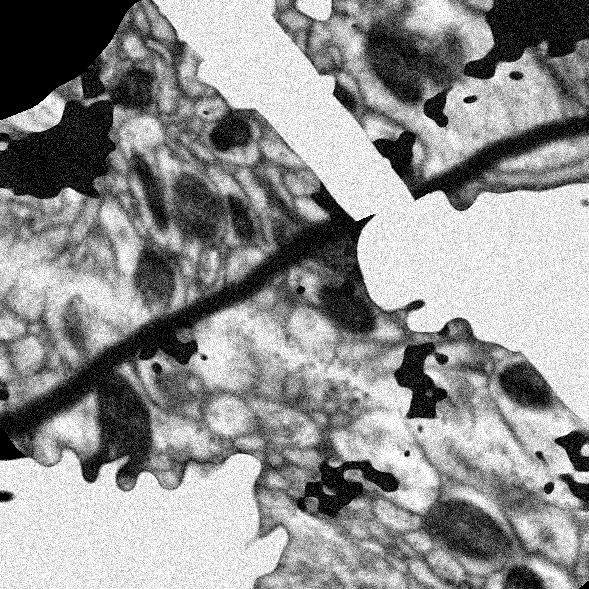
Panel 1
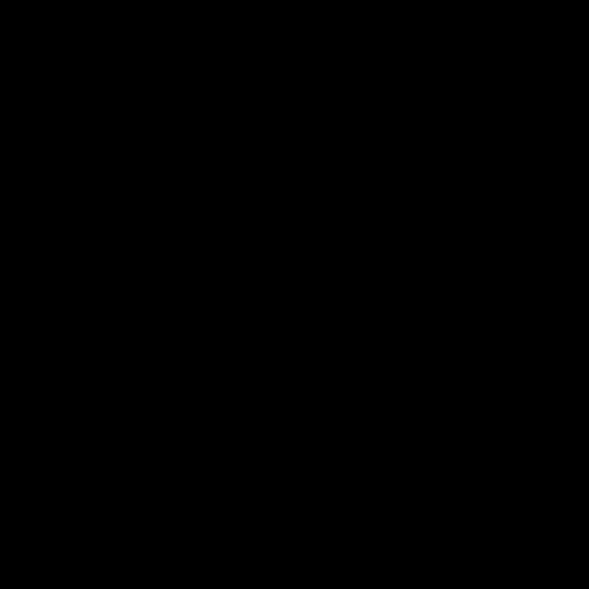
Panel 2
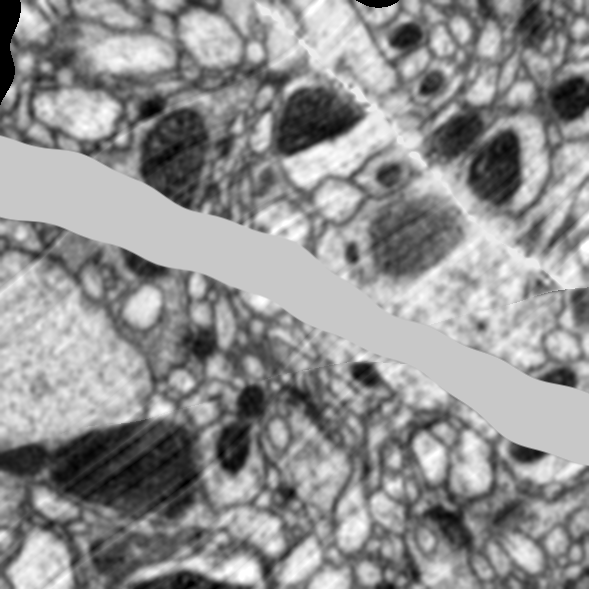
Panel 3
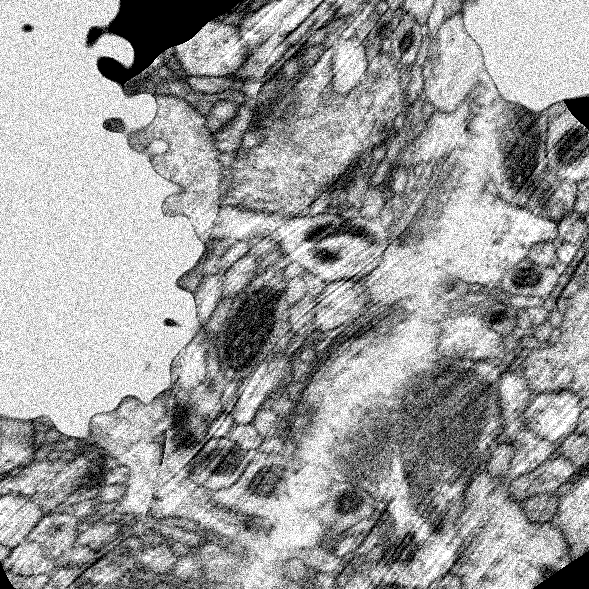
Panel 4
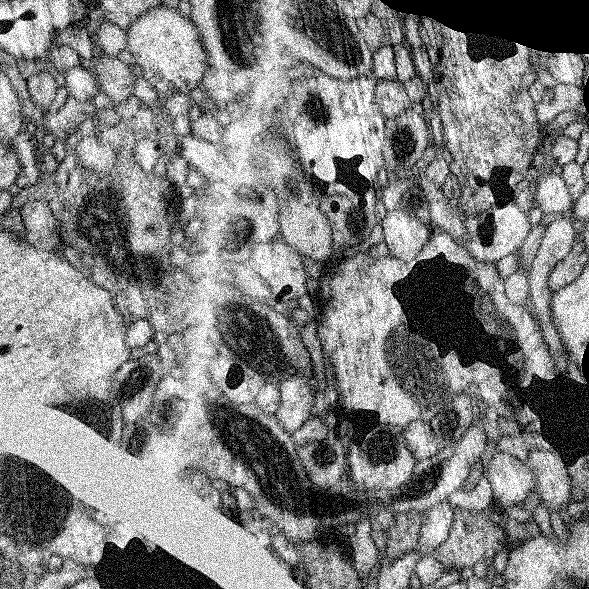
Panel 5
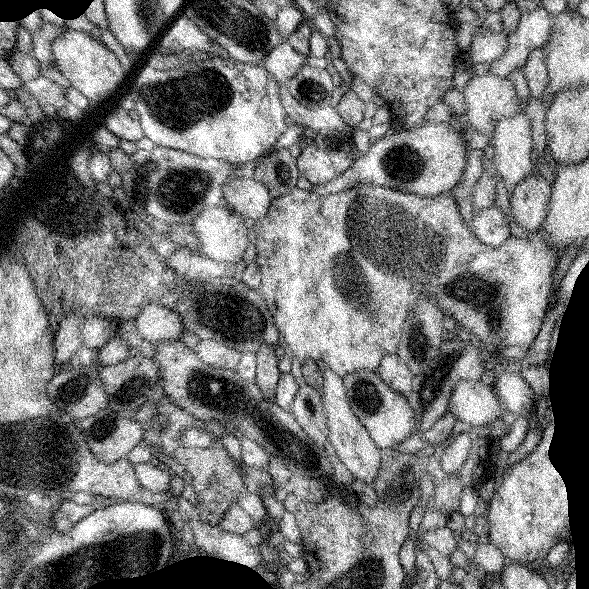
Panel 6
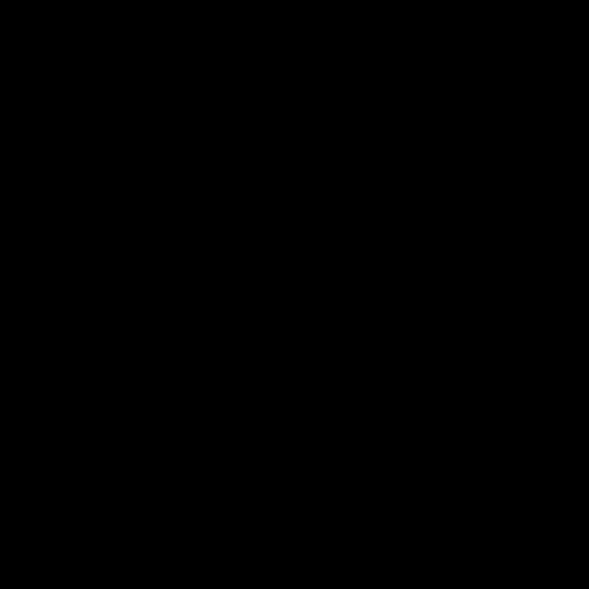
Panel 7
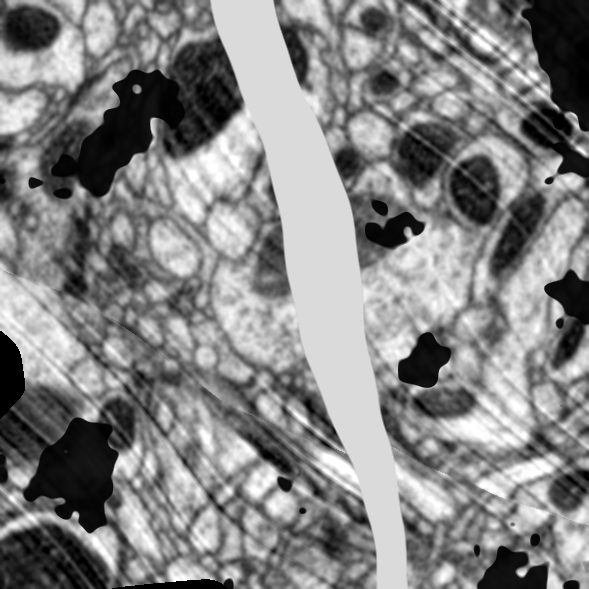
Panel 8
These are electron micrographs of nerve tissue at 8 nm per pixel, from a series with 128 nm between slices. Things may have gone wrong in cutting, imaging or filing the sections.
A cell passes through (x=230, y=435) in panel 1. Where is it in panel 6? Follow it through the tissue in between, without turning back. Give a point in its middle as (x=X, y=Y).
(x=315, y=165)

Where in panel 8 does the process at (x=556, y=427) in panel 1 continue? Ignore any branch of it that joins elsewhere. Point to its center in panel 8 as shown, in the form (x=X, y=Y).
(x=103, y=32)

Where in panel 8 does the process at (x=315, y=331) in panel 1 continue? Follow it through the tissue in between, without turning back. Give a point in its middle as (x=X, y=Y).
(x=176, y=254)

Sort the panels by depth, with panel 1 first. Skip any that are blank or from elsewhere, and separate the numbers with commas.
1, 4, 5, 6, 3, 8

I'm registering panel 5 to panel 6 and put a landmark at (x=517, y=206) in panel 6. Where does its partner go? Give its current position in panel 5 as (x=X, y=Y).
(x=544, y=280)

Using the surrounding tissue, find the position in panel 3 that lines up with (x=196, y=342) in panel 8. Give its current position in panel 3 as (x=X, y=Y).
(x=332, y=371)

